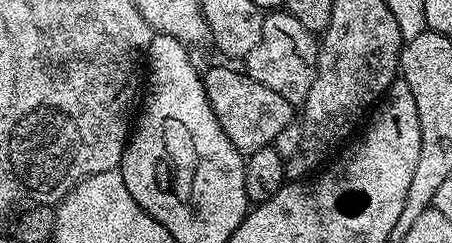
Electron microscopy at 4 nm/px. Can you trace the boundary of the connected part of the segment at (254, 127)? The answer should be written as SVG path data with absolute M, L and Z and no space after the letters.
M224 65L228 67L212 67L207 72L203 72L204 88L206 89L206 97L210 101L210 109L214 109L214 117L218 117L218 125L222 125L222 133L226 133L226 137L230 137L230 141L245 156L253 155L258 149L263 147L271 147L275 144L278 133L282 133L282 129L286 129L286 125L294 122L294 104L286 101L286 97L282 97L279 93L274 93L274 89L266 89L266 85L261 85L259 81L254 81L254 77L250 77L243 70L237 69L235 66Z

